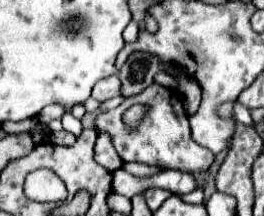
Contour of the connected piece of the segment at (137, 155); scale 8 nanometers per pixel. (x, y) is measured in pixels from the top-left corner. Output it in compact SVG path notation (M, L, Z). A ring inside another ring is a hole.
M161 84L147 86L141 94L127 98L115 110L101 112L95 118L95 128L97 128L97 132L107 132L111 136L111 142L113 142L117 154L125 162L143 162L149 166L171 168L171 170L179 170L179 172L187 172L187 174L201 174L201 172L209 170L215 160L215 156L209 150L205 150L193 142L191 128L189 128L189 116L183 108L183 100L177 94L177 90L171 90ZM135 104L145 106L147 114L143 114L143 118L139 120L137 126L129 128L123 122L123 114ZM167 162L183 162L183 164L167 164Z

